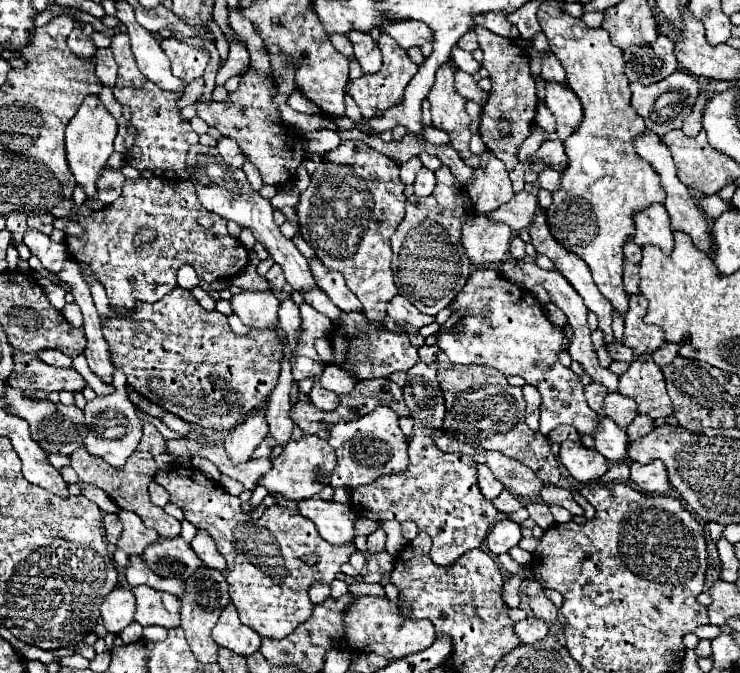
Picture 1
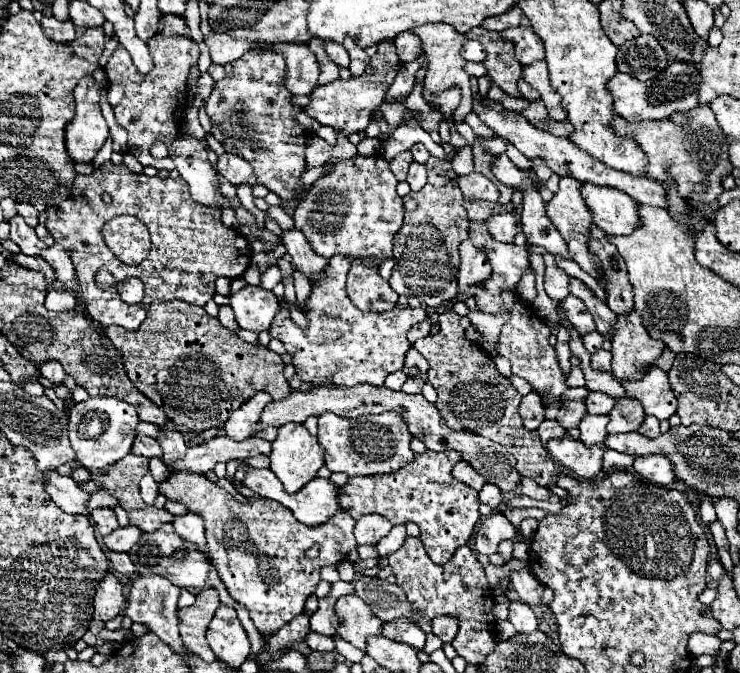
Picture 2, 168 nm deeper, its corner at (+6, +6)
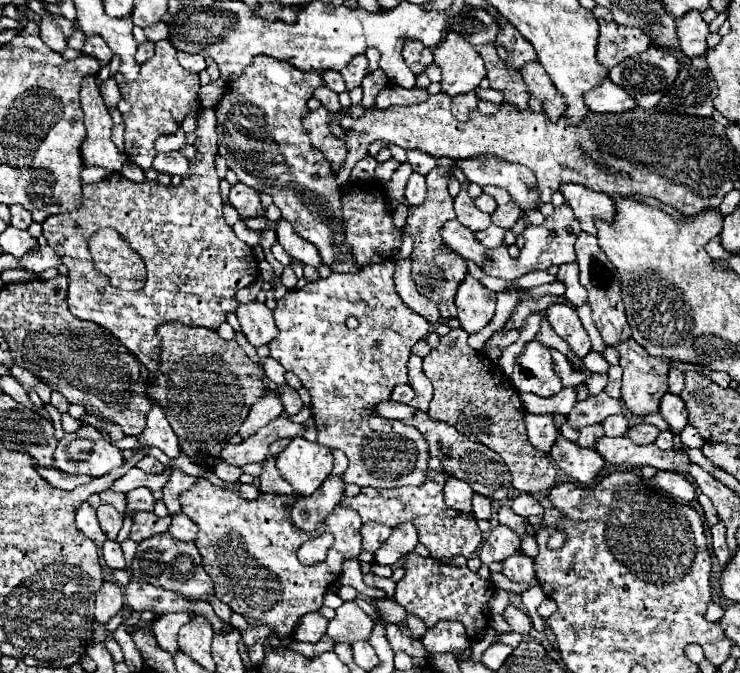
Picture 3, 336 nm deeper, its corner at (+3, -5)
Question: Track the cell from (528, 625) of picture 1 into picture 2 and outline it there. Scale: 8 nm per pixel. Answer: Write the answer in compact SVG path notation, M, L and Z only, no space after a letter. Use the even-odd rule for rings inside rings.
M510 601L508 607L508 621L516 627L518 633L532 633L538 629L538 621L530 605L520 603L520 601Z

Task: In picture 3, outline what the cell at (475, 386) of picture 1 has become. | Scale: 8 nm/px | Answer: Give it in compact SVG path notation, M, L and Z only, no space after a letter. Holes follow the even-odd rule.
M455 328L441 338L439 346L423 358L423 370L433 382L433 400L427 412L433 420L445 422L471 440L495 450L509 466L511 482L519 492L539 494L555 486L557 472L551 458L527 440L525 408L519 392L493 360L467 344L467 332L463 328Z

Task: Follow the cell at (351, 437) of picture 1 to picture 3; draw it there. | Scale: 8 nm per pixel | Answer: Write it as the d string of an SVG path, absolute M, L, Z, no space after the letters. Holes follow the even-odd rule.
M387 260L387 264L363 266L359 272L333 272L329 278L309 282L301 290L291 290L283 300L277 300L277 308L273 312L279 326L279 336L269 342L271 356L285 370L291 370L295 376L299 376L303 388L309 390L311 410L319 412L321 424L317 432L317 442L331 450L345 452L345 456L349 458L349 468L345 470L341 480L345 484L355 484L361 488L397 488L405 484L421 486L429 468L429 448L417 428L411 426L411 430L407 430L407 424L393 420L391 424L395 430L385 428L385 418L377 418L371 414L371 408L377 402L389 400L391 391L397 384L407 384L407 360L411 356L411 346L429 334L429 322L411 308L407 308L395 292L393 272L395 264L391 264L391 260ZM349 316L355 316L359 320L359 326L355 330L349 330L345 326L345 320Z

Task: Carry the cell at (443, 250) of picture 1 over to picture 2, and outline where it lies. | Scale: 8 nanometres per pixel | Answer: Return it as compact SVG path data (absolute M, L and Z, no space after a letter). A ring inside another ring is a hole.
M430 157L426 161L426 169L428 169L428 183L422 191L418 193L410 193L404 197L404 225L398 231L396 239L394 239L394 271L390 277L390 287L404 297L418 297L422 305L426 307L440 307L444 303L450 303L456 299L458 291L456 291L456 281L454 277L458 275L458 245L462 241L468 239L466 235L466 225L468 225L468 217L466 211L462 209L462 191L458 189L458 175L454 173L452 165L448 161Z

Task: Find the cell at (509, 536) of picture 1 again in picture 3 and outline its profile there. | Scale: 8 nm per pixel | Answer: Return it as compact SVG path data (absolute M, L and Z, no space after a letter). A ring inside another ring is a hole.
M495 526L481 548L481 562L501 562L519 550L519 536L507 526Z

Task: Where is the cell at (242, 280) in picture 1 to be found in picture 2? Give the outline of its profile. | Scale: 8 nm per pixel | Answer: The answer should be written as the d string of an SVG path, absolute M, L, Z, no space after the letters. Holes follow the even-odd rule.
M272 265L266 273L262 273L262 283L260 283L260 287L262 287L262 289L272 289L272 287L278 285L280 281L282 281L282 273L280 273L278 265Z

